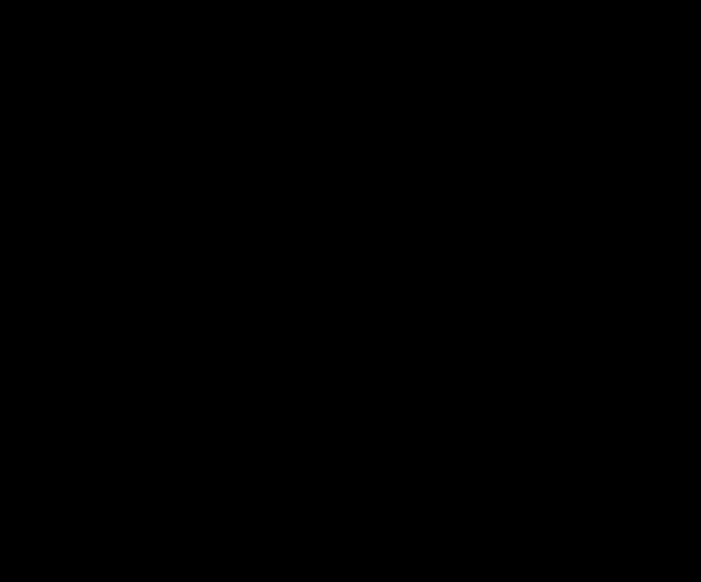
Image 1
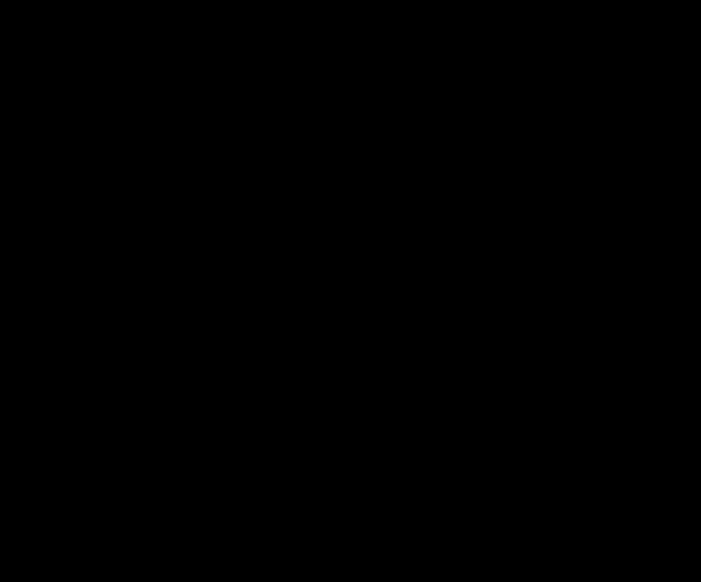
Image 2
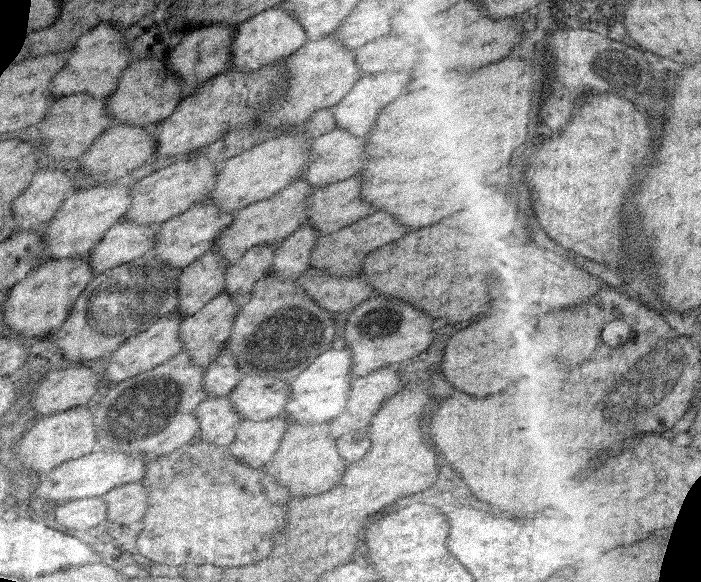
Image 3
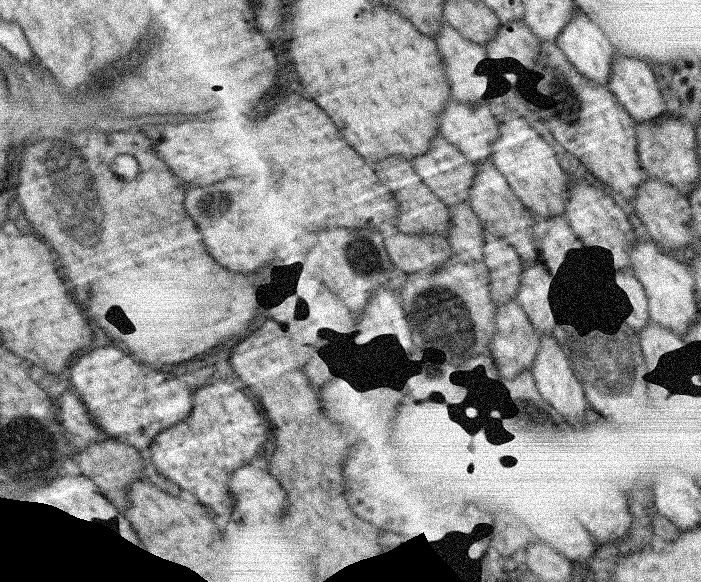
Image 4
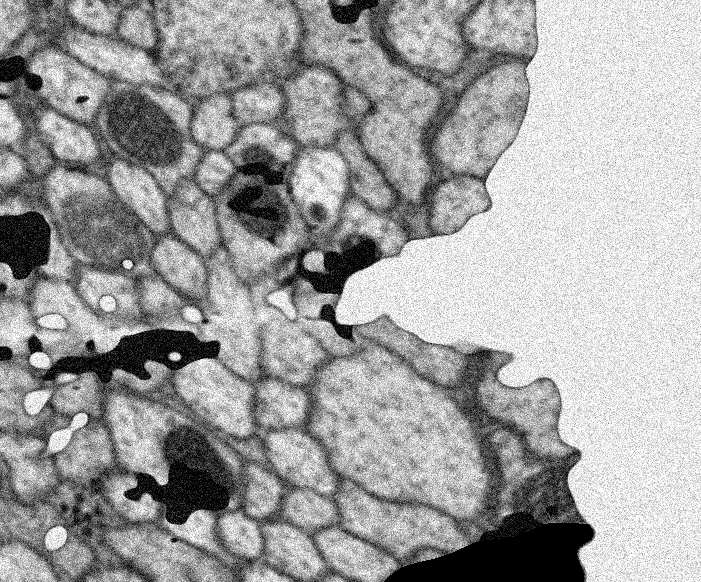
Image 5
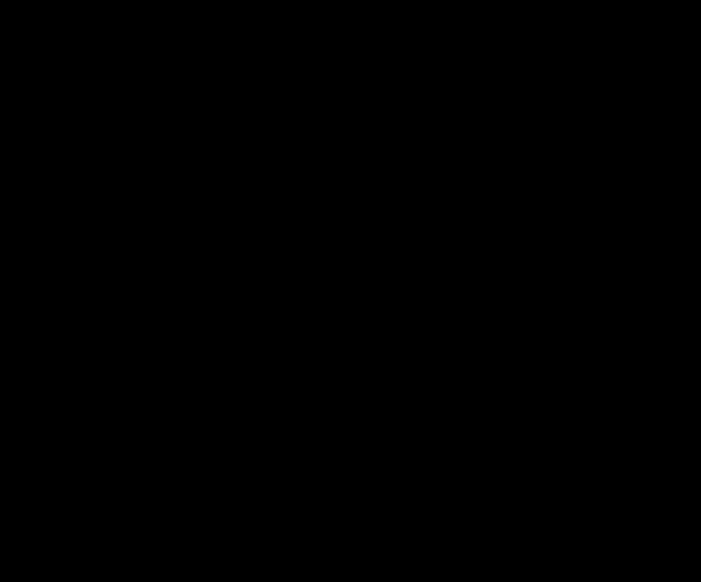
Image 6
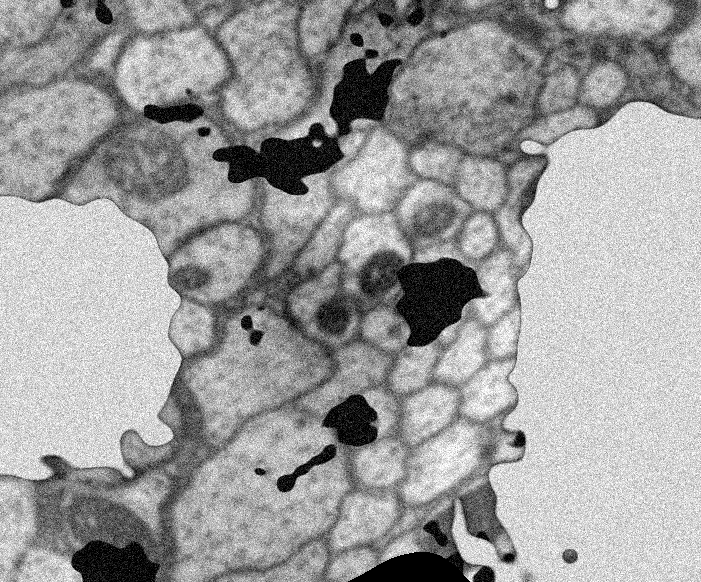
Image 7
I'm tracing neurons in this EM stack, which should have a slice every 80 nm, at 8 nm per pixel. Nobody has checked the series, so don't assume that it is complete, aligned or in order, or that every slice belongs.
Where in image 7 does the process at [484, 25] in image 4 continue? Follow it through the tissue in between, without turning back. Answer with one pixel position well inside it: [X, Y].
[359, 568]

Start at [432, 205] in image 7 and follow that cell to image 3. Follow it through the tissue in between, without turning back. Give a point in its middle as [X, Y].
[256, 398]

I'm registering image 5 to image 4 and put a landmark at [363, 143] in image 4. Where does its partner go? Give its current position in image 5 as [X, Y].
[362, 353]

